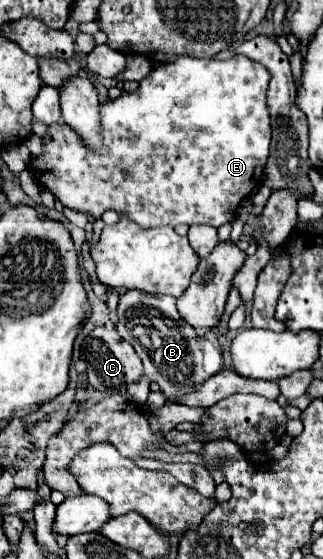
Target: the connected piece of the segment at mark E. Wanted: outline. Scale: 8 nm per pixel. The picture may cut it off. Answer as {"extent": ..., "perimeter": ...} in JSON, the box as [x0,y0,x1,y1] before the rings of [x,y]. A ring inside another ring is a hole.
{"extent":[28,55,270,229],"perimeter":[[[234,55],[226,61],[216,61],[216,59],[198,59],[198,57],[178,57],[178,61],[174,63],[164,63],[156,69],[152,69],[152,73],[148,77],[144,77],[138,85],[136,91],[132,93],[122,93],[118,99],[110,99],[106,103],[100,105],[100,125],[102,125],[102,149],[94,151],[88,149],[82,141],[82,137],[70,129],[64,121],[52,123],[46,131],[46,135],[42,137],[42,145],[44,145],[44,155],[42,157],[34,157],[30,159],[28,169],[34,173],[36,181],[42,183],[44,187],[48,187],[56,199],[60,199],[60,203],[68,209],[74,211],[84,211],[88,215],[92,215],[94,219],[100,219],[106,211],[116,211],[126,215],[130,221],[138,223],[144,229],[152,229],[152,227],[162,227],[162,225],[170,225],[176,227],[180,223],[186,225],[210,225],[210,227],[220,227],[228,221],[236,219],[236,209],[242,205],[242,201],[248,199],[248,195],[252,195],[260,183],[262,183],[262,171],[268,159],[268,147],[270,147],[270,117],[268,117],[268,109],[266,109],[266,91],[268,91],[268,81],[270,81],[270,73],[264,65],[244,57],[244,55]]]}

